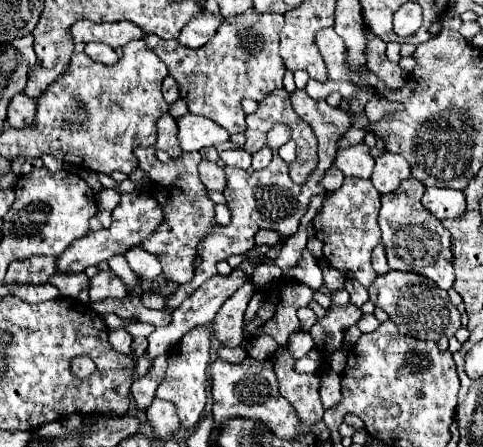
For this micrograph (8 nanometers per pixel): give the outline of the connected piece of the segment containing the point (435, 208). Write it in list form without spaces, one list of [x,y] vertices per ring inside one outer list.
[[[426,187],[426,193],[422,197],[422,205],[438,219],[460,217],[466,209],[466,201],[464,201],[462,191],[440,189],[440,187]]]

